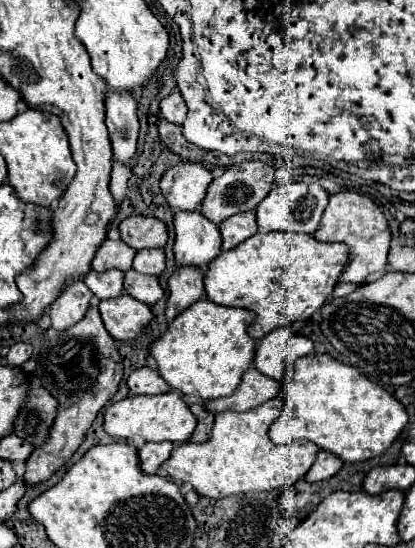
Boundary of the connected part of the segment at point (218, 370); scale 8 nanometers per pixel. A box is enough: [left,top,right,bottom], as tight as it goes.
[148,299,256,401]

